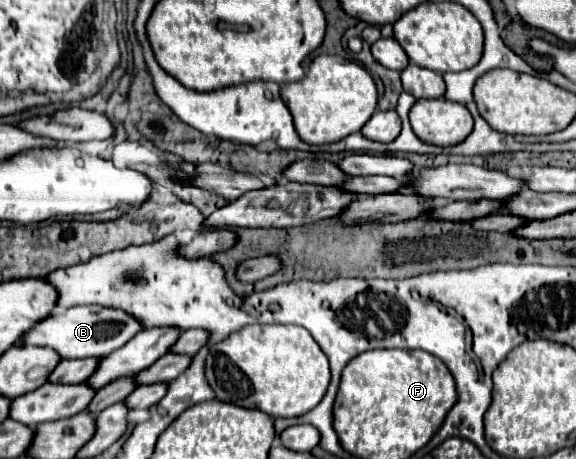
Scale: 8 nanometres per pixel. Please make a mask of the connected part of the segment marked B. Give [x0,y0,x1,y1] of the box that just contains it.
[19,305,141,359]

